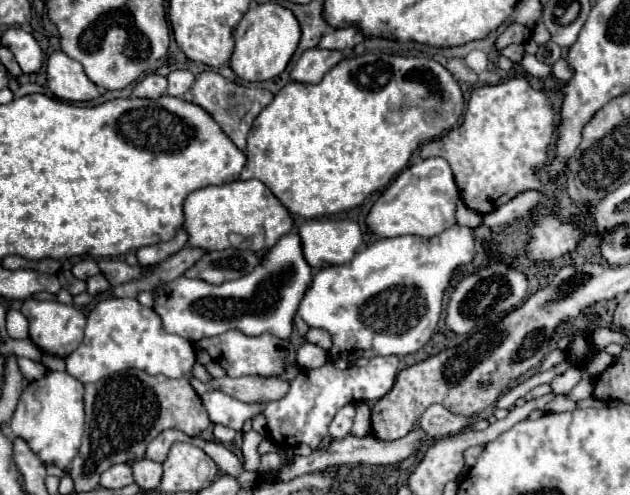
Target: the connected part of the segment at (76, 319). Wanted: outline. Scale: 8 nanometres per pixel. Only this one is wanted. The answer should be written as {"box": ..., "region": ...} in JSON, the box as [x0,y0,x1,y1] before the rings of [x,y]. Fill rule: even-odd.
{"box":[22,299,86,357],"region":[[[26,299],[22,303],[22,315],[28,319],[28,333],[30,341],[40,347],[40,351],[56,357],[68,357],[84,339],[84,327],[86,327],[86,317],[80,309],[74,305],[62,305],[58,301],[36,301],[36,299]]]}

